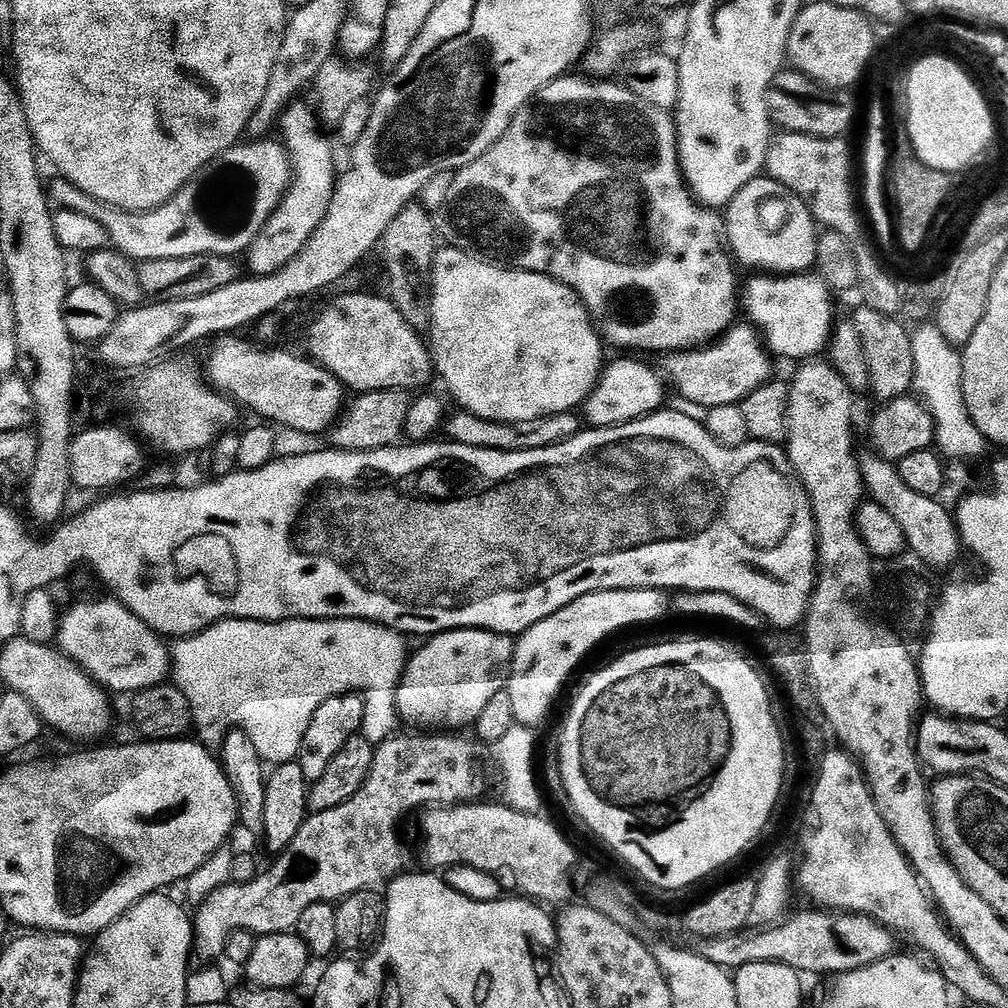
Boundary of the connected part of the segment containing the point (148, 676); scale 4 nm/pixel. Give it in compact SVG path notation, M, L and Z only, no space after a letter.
M104 598L100 612L104 612L104 620L108 620L108 652L88 652L92 660L84 660L84 664L88 664L87 674L114 694L135 694L165 683L172 672L171 651L160 634L114 598Z

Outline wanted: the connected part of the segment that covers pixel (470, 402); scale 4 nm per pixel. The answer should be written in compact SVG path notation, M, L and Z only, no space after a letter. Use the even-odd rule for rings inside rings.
M460 248L439 249L435 259L434 271L430 279L431 291L431 323L430 351L432 362L435 367L435 375L444 379L448 392L461 404L460 408L465 413L472 413L480 419L488 420L493 424L509 426L509 424L531 425L544 417L558 415L560 413L571 413L579 409L587 401L596 389L596 383L600 381L600 374L605 367L604 348L601 333L594 323L588 307L572 288L567 288L561 280L552 276L545 276L542 272L530 272L520 266L504 266L499 268L496 264L483 264L476 256L467 256Z

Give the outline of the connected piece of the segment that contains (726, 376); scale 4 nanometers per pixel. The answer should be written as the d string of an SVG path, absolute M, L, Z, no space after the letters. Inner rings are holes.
M738 324L730 328L718 343L706 349L673 355L669 359L673 367L672 378L681 396L706 410L743 403L749 394L773 377L769 351L759 339L759 331L753 325Z

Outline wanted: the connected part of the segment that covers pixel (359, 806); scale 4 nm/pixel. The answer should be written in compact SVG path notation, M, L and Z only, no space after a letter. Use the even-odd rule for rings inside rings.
M396 734L379 745L375 749L369 778L352 800L344 801L334 809L309 815L294 842L290 842L290 846L279 853L277 860L280 861L269 872L261 871L256 880L249 884L228 883L210 894L194 912L195 955L200 955L204 960L218 959L235 932L253 932L256 938L291 933L299 925L308 906L341 902L359 891L379 889L401 875L404 856L400 853L400 836L396 833L400 819L415 808L427 810L433 806L451 806L471 801L476 792L476 768L472 765L471 754L460 748L460 740L456 737L459 735L420 735L424 736Z

